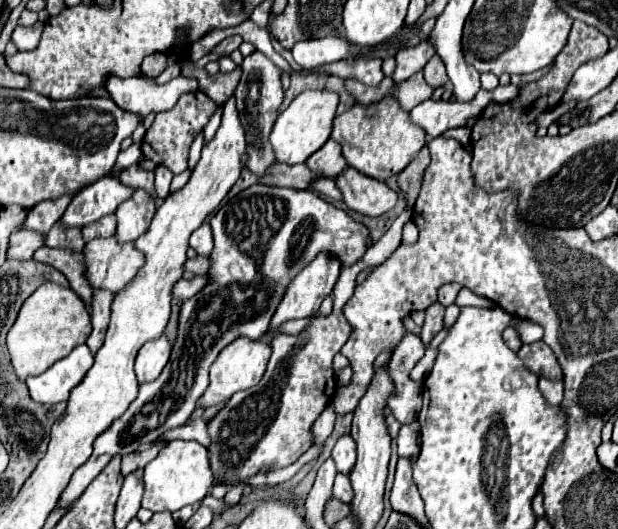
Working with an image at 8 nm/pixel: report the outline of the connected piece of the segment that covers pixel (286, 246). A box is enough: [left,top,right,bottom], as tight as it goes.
[56,183,368,509]

